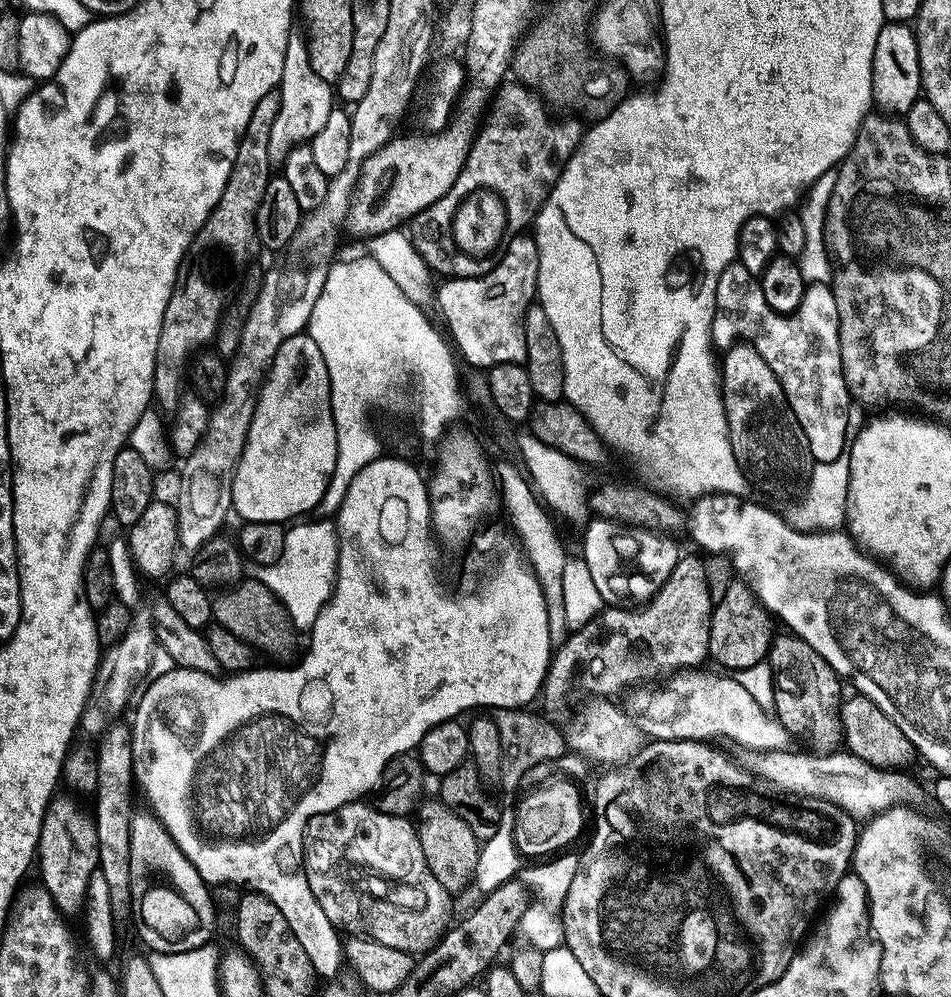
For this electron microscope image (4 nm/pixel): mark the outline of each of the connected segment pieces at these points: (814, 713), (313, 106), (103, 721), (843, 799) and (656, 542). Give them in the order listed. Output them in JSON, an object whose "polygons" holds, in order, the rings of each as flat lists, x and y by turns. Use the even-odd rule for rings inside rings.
{"polygons":[[[791,634,777,635,770,649,770,667,774,673,776,699,774,714,779,724,793,737,808,731,808,736,820,750,836,750,842,744,842,717,840,705,841,677,835,670,802,638]],[[292,31,286,46,286,62,279,86,280,109,274,126,270,126,270,162,274,166,283,165,290,150,307,145,322,130,326,118,330,118,334,107,334,88,329,81,318,78,310,66,308,46,299,31]],[[136,614,132,617,130,630,126,630,126,634,119,642,107,645,106,651,100,657,100,665,96,668,96,680,92,684,91,697,80,716,80,728,88,731,89,737,99,737,113,719,112,714,122,711,127,706,128,699,130,704,137,691,136,683,140,679,143,681,147,675,152,650,157,644,158,637,151,615],[132,691,134,691,133,696]],[[793,750,783,751,765,751,759,758,760,768,763,779,767,781,773,789,793,792,799,796,817,796,823,800,827,800,829,804,846,810,857,821,867,822,872,817,884,812,888,808,897,806,912,806,924,796,924,788,916,780,911,780,909,773,902,770,899,776,880,776,880,768,876,768,872,764,865,764,856,759,851,754,843,754,844,756,836,756,840,754,817,754,812,752,792,752]],[[592,518,587,521,584,530,582,558,586,566,590,566,590,574,605,598,611,597,613,592,616,596,629,596,632,602,651,600,666,578,670,578,682,555,674,541,659,536,659,531,647,527,628,527,615,520]]]}

